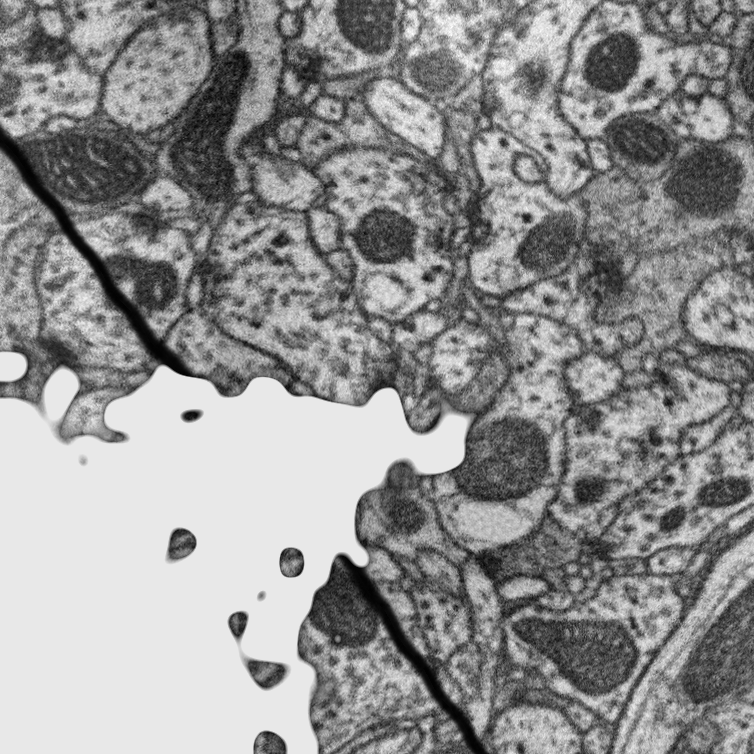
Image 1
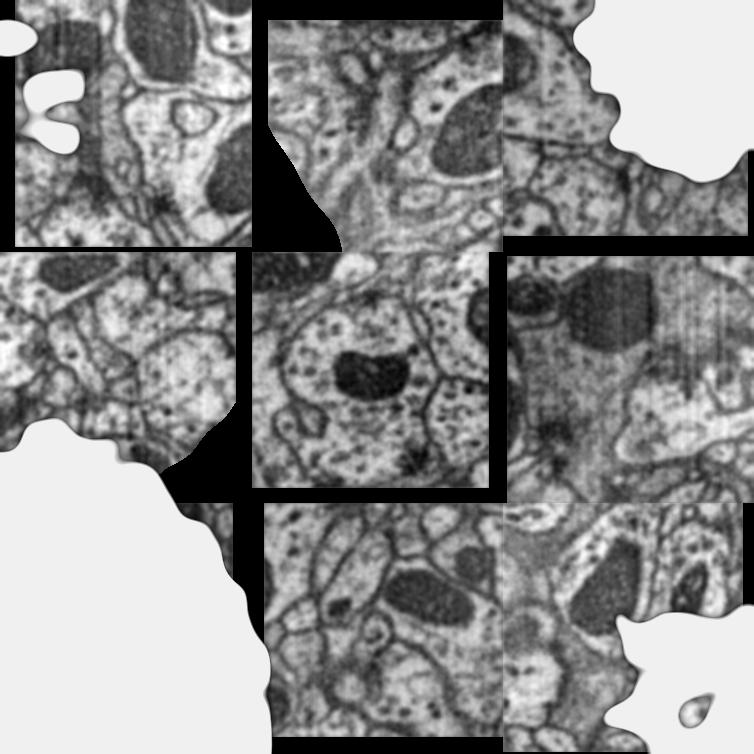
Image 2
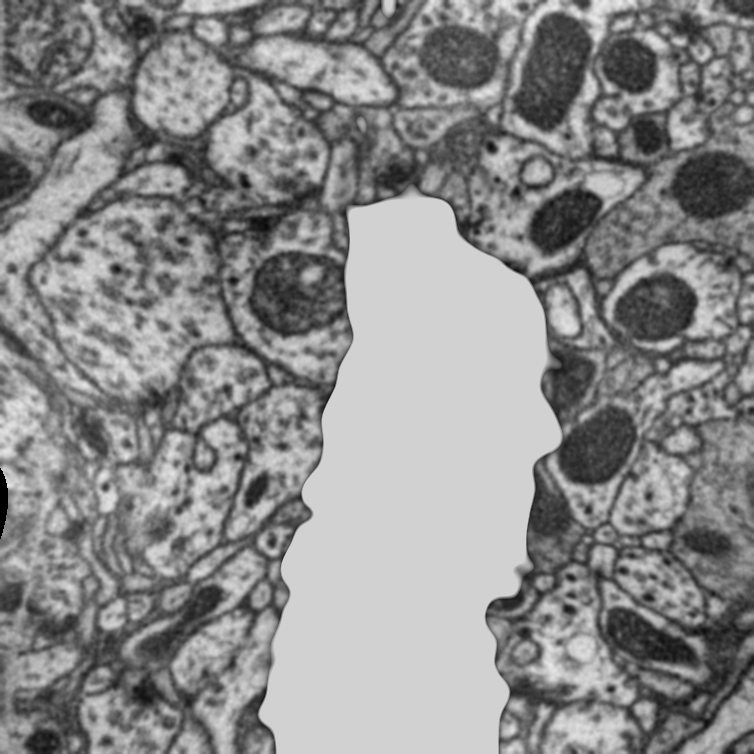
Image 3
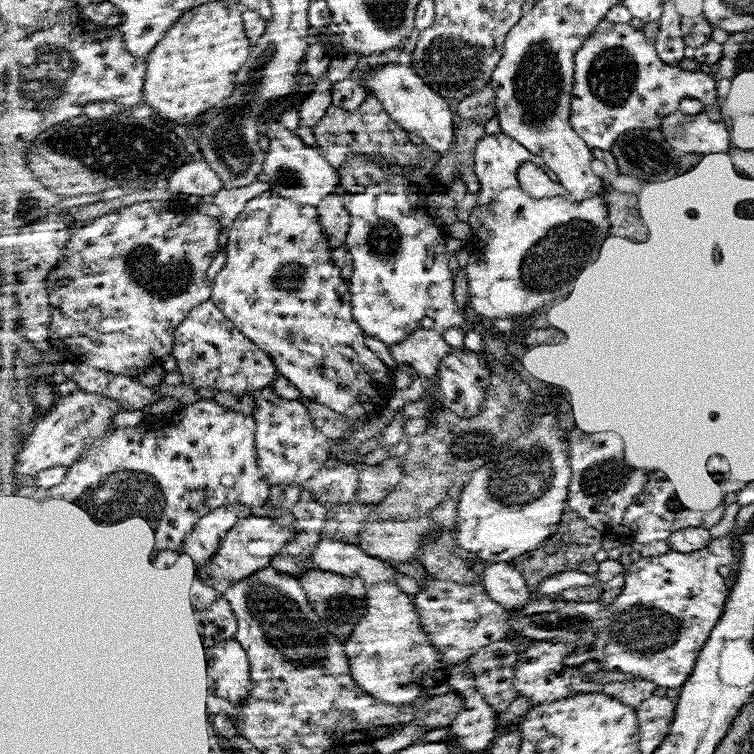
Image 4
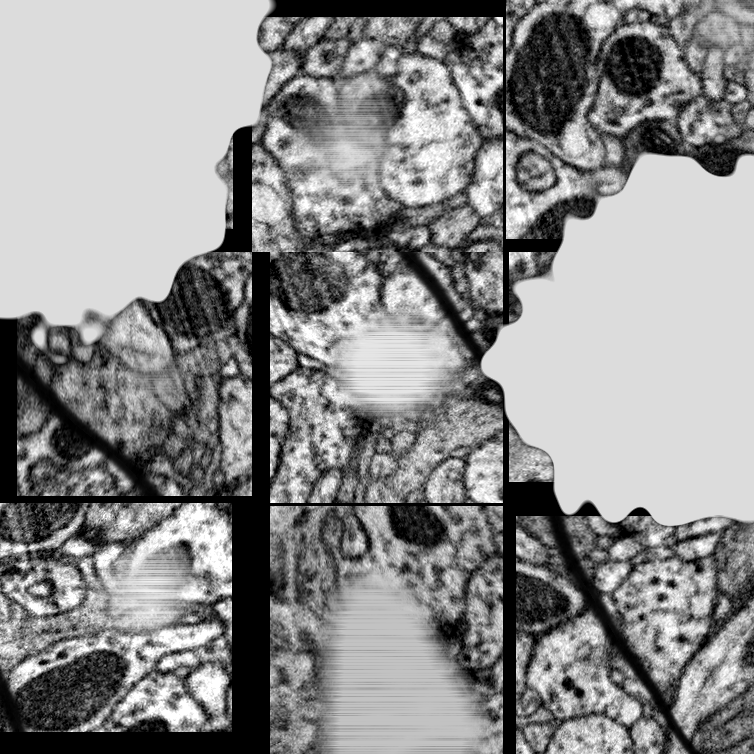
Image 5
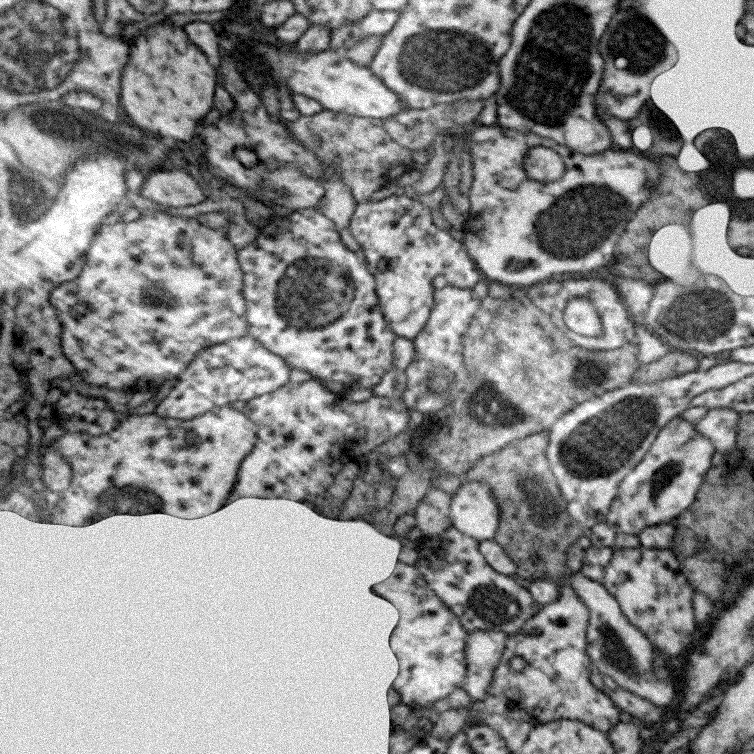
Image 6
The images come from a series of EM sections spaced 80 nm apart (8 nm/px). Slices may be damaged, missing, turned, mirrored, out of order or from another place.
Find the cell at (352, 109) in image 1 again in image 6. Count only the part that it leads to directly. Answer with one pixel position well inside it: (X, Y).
(373, 161)

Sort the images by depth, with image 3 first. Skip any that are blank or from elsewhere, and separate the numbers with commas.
3, 6, 5, 2, 4, 1

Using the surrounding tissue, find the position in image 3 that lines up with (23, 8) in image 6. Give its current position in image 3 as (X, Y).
(32, 2)

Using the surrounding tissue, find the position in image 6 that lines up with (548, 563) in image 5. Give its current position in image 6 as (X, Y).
(516, 578)

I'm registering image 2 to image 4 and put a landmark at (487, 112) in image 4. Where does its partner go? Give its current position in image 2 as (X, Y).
(118, 79)

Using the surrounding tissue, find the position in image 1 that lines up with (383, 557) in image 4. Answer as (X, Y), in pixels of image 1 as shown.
(382, 548)

